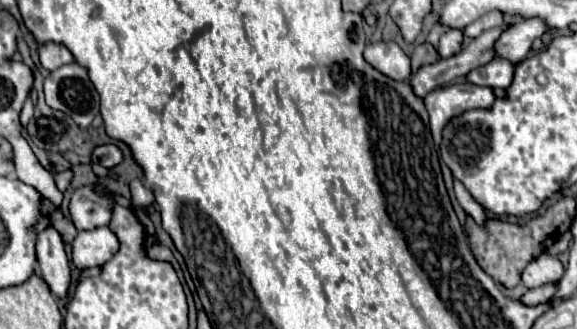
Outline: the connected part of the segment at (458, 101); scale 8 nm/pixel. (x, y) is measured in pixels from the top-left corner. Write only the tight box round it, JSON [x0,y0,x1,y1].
[425,83,495,145]

